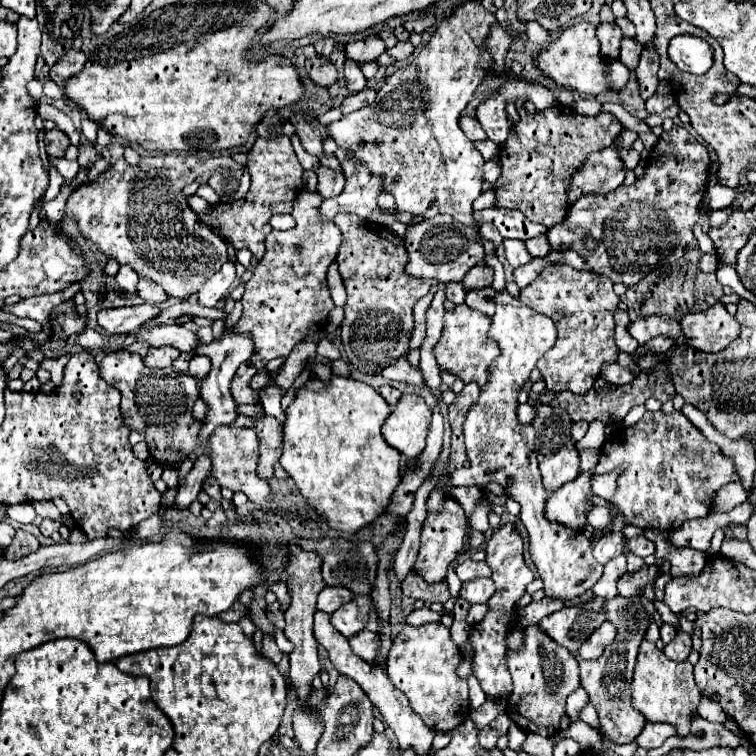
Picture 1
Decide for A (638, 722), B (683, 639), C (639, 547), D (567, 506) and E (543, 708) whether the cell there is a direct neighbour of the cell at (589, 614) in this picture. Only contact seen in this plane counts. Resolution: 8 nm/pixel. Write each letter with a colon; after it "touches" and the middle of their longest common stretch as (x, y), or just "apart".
A: touches (603, 610)
B: apart
C: apart
D: apart
E: touches (554, 641)

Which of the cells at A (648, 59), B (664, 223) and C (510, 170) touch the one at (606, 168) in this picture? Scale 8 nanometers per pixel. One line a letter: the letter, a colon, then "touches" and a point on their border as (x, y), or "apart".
A: apart
B: touches (591, 194)
C: touches (575, 170)

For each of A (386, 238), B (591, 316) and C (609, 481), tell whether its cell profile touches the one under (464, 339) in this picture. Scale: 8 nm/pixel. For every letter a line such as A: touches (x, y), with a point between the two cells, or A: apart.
A: apart
B: apart
C: apart

